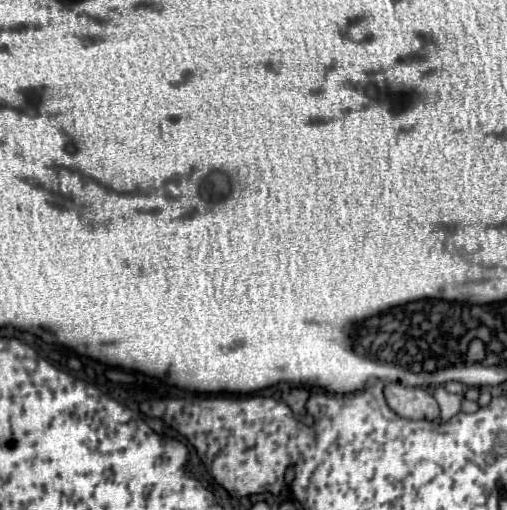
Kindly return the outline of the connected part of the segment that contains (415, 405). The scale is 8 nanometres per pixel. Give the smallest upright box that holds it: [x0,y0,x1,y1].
[385,383,439,419]

